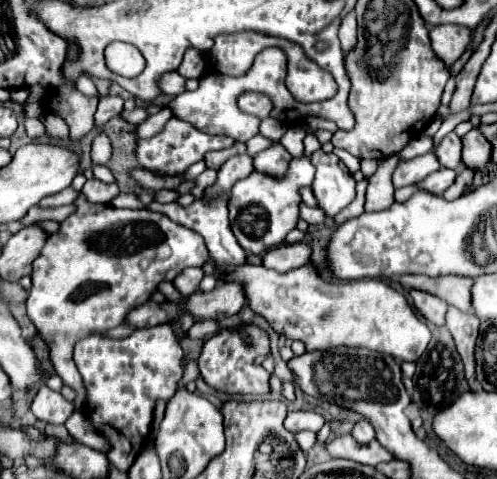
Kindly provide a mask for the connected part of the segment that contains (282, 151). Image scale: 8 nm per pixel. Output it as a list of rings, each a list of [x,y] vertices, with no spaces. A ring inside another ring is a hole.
[[[275,143],[269,149],[265,149],[253,157],[253,165],[257,171],[275,175],[275,177],[279,177],[279,175],[283,177],[287,173],[289,163],[291,163],[291,155],[287,153],[287,149],[281,143]]]

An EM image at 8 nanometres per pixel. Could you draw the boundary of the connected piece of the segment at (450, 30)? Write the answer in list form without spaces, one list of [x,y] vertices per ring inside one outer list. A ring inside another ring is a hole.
[[[437,25],[431,29],[429,35],[433,51],[437,51],[437,55],[447,65],[457,61],[471,45],[471,29],[463,25]]]

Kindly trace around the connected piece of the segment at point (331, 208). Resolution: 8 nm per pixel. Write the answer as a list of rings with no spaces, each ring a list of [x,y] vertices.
[[[315,151],[311,155],[311,163],[317,169],[315,181],[311,185],[317,205],[323,209],[327,219],[335,219],[335,215],[355,199],[357,181],[345,163],[333,153]]]

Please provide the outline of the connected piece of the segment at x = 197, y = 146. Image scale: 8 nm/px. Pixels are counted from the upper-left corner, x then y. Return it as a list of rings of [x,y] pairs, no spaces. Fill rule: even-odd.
[[[171,117],[155,137],[137,141],[135,155],[137,155],[137,163],[147,171],[153,171],[157,175],[179,175],[179,173],[187,171],[193,163],[201,161],[207,151],[227,149],[233,143],[235,143],[235,139],[231,139],[231,137],[209,135],[209,133],[203,133],[203,131],[195,129],[191,123],[181,121],[179,117]]]

